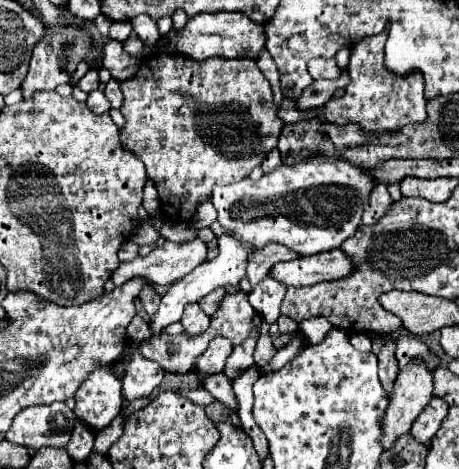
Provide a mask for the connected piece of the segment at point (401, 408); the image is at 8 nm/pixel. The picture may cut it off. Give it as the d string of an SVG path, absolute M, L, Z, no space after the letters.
M421 359L409 361L397 375L395 389L389 397L389 407L385 411L385 449L393 441L411 429L415 417L425 409L433 397L433 373Z

